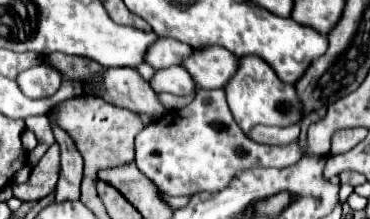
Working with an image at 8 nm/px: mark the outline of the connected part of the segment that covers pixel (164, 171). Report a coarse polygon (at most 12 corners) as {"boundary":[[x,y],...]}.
{"boundary":[[199,90],[135,140],[169,196],[215,192],[243,168],[285,168],[299,140],[245,138],[223,90]]}

